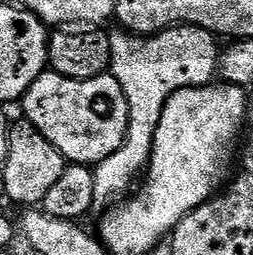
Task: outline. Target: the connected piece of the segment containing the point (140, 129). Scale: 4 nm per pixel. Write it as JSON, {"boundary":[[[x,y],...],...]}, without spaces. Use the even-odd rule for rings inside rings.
{"boundary":[[[185,25],[170,27],[157,35],[145,37],[125,29],[118,29],[118,32],[110,35],[110,71],[116,81],[120,81],[124,97],[128,97],[130,124],[124,145],[120,145],[120,149],[116,149],[112,157],[100,161],[93,168],[95,208],[109,208],[135,190],[136,184],[150,166],[152,145],[160,117],[164,113],[164,105],[170,100],[172,93],[185,87],[207,86],[213,80],[210,78],[215,78],[220,58],[218,43],[219,40],[211,31]]]}

